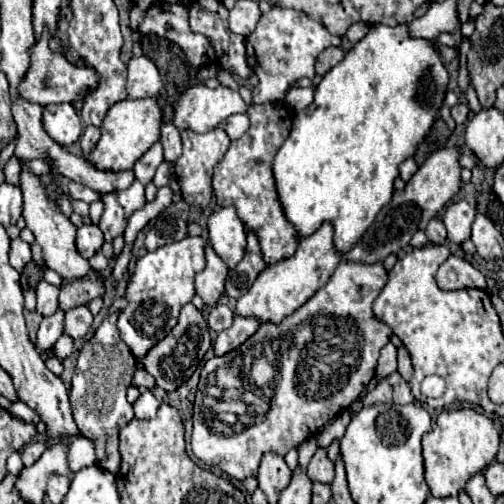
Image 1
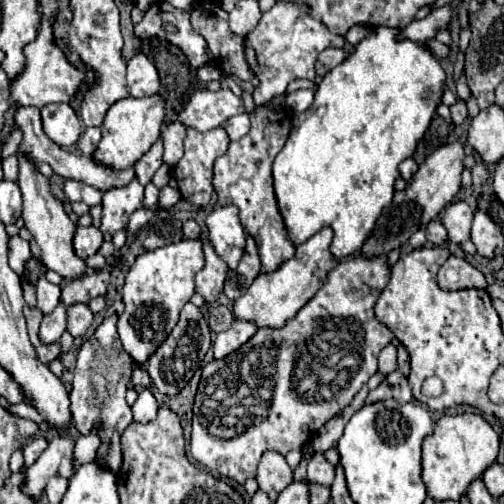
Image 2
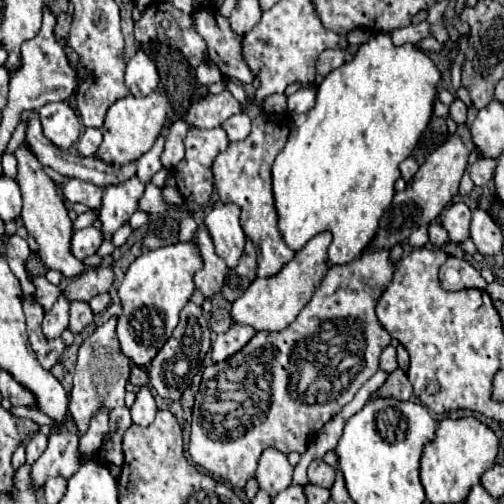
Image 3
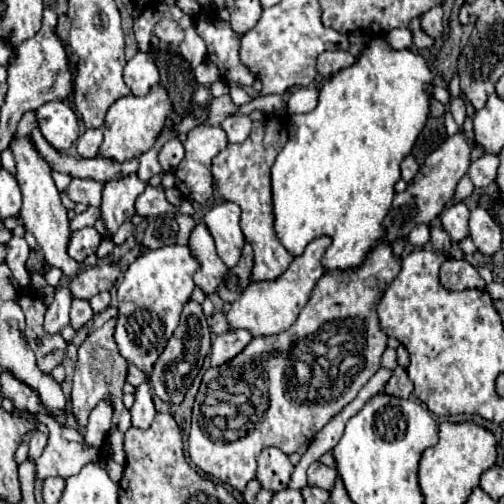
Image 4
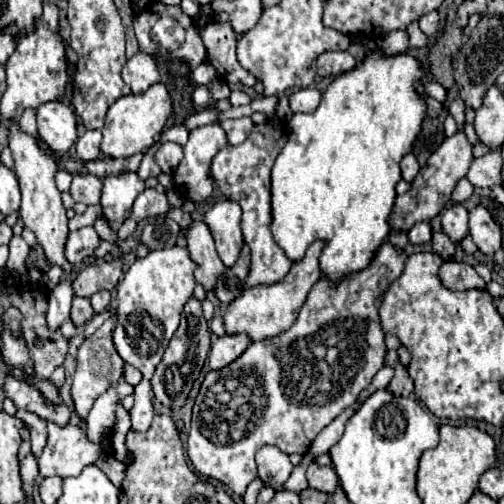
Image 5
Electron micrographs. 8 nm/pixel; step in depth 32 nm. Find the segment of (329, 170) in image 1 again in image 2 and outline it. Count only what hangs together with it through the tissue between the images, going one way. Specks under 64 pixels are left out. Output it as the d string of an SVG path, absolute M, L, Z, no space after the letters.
M376 28L340 66L324 76L316 88L314 104L292 118L290 136L274 160L272 176L282 224L294 246L330 226L334 230L332 258L354 256L372 234L380 212L392 202L394 182L400 176L398 164L414 154L436 112L446 78L444 70L422 42L398 42L396 34L398 30L392 28Z

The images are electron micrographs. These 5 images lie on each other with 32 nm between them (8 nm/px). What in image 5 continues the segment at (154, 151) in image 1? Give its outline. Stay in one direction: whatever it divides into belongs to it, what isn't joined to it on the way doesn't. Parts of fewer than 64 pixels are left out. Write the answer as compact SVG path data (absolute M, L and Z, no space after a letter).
M150 148L148 150L148 154L144 156L144 160L142 160L142 164L140 164L140 170L138 170L138 176L142 178L142 180L146 180L146 178L152 178L152 176L158 176L160 174L160 168L158 168L158 164L154 162L154 148Z

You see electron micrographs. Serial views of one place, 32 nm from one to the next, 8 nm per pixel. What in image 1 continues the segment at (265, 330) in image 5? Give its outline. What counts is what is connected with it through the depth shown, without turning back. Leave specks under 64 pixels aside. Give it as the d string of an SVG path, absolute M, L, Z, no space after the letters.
M322 224L312 236L304 238L298 244L298 250L292 258L286 258L286 260L278 262L276 266L262 270L260 276L256 278L256 282L250 286L250 290L242 298L238 298L236 314L252 316L260 324L264 324L264 322L280 324L280 320L284 320L284 316L290 316L292 312L296 312L296 308L300 308L304 302L308 302L318 292L318 288L322 288L328 282L330 274L334 272L334 268L340 262L340 256L332 244L332 236L334 236L334 228L330 224Z

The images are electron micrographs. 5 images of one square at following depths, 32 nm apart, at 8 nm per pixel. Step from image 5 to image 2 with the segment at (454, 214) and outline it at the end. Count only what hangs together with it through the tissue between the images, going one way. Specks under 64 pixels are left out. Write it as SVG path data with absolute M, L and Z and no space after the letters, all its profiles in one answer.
M466 202L450 204L442 214L442 224L448 230L448 240L454 244L462 244L470 238L470 224L472 224L472 210Z

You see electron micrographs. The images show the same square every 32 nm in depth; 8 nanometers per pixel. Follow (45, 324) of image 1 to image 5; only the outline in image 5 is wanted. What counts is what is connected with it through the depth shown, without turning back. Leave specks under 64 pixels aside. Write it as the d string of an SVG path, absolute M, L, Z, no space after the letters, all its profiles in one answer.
M72 278L60 280L60 284L56 284L52 294L50 294L50 308L48 308L48 314L46 314L50 328L60 328L62 322L70 316L72 298L74 298Z

